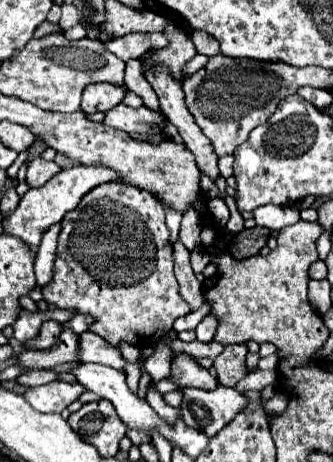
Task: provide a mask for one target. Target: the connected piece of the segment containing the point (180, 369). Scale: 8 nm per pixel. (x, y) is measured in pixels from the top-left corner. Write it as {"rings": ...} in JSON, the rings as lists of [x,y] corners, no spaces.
{"rings":[[[179,352],[175,354],[175,360],[171,364],[171,376],[155,382],[155,386],[161,394],[167,394],[179,388],[213,390],[217,386],[217,380],[191,354]]]}

